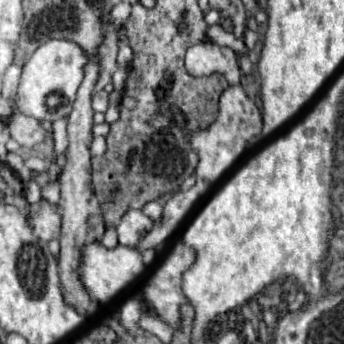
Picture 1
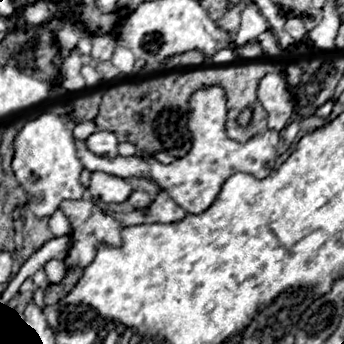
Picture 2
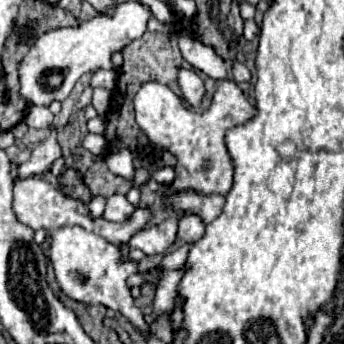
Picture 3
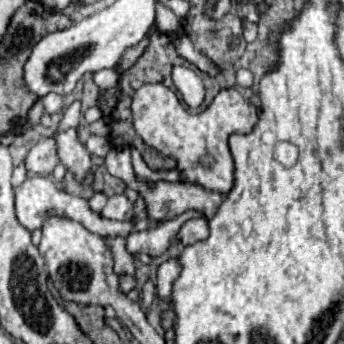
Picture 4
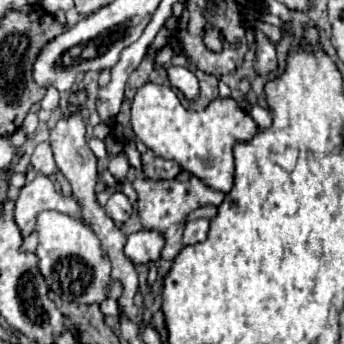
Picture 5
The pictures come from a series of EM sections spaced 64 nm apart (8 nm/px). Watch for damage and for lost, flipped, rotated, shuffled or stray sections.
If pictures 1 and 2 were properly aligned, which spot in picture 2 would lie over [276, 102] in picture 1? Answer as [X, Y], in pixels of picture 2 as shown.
[292, 169]

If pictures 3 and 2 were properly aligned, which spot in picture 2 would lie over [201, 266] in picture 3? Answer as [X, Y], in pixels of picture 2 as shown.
[121, 244]

